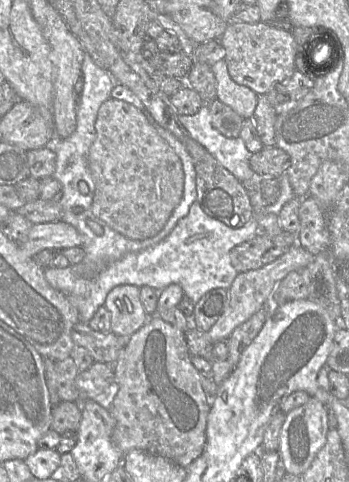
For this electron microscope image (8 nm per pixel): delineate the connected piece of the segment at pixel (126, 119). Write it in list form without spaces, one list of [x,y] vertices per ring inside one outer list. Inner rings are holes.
[[[106,100],[99,108],[95,128],[96,139],[88,153],[88,165],[96,188],[92,213],[128,239],[154,237],[164,228],[183,198],[185,175],[180,158],[148,122],[144,113],[125,101]]]

